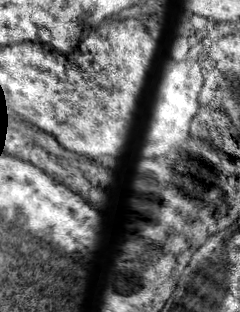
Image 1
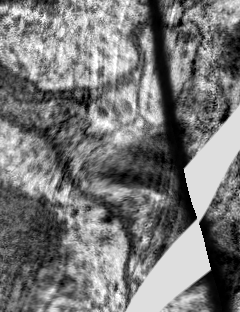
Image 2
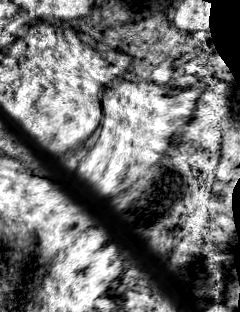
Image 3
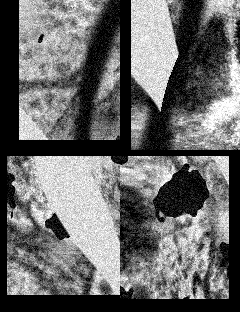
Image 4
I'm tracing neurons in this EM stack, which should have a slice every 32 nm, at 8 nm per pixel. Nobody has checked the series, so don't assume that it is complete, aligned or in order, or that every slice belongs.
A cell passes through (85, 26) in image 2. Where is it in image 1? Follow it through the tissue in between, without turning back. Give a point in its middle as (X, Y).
(112, 96)

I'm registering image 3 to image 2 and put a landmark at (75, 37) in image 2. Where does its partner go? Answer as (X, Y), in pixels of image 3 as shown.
(29, 95)

